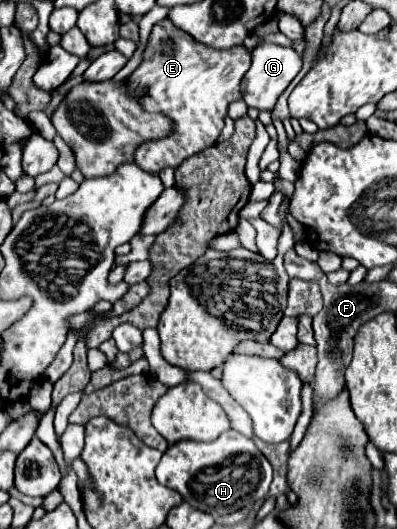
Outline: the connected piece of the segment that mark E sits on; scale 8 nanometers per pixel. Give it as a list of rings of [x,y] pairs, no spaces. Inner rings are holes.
[[[170,19],[154,25],[142,65],[128,77],[130,87],[146,87],[148,97],[142,101],[148,111],[158,111],[174,121],[174,135],[148,141],[136,149],[136,165],[148,173],[160,173],[166,167],[180,167],[190,155],[216,145],[224,127],[228,105],[238,101],[240,81],[250,69],[250,53],[244,47],[230,51],[210,49],[194,41],[188,33],[174,27]]]

